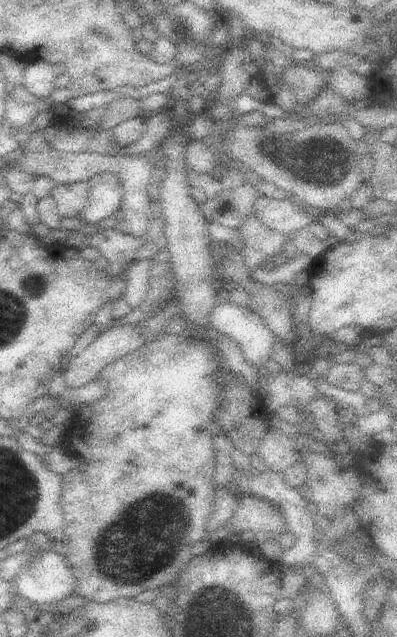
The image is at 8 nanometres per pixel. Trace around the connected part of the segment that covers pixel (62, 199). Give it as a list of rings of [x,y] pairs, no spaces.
[[[76,182],[74,185],[56,185],[51,196],[56,202],[57,212],[62,217],[80,218],[89,193],[89,182]]]

